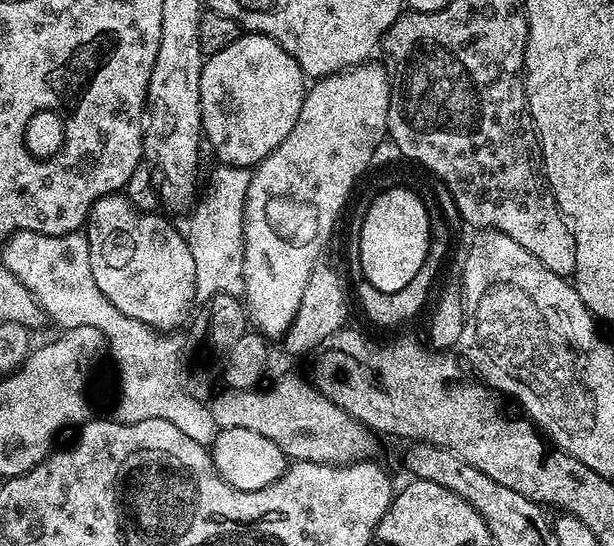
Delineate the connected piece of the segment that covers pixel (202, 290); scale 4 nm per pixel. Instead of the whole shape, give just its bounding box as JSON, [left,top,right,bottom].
[187,164,252,304]

